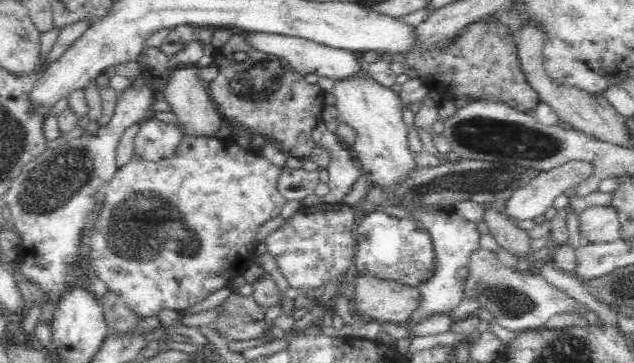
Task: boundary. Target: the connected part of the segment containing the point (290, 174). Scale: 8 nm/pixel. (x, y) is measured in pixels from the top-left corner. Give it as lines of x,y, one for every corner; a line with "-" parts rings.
285,167
281,172
279,191
287,201
302,202
307,196
315,194
319,183
320,177
317,172
307,172
302,168
291,169

